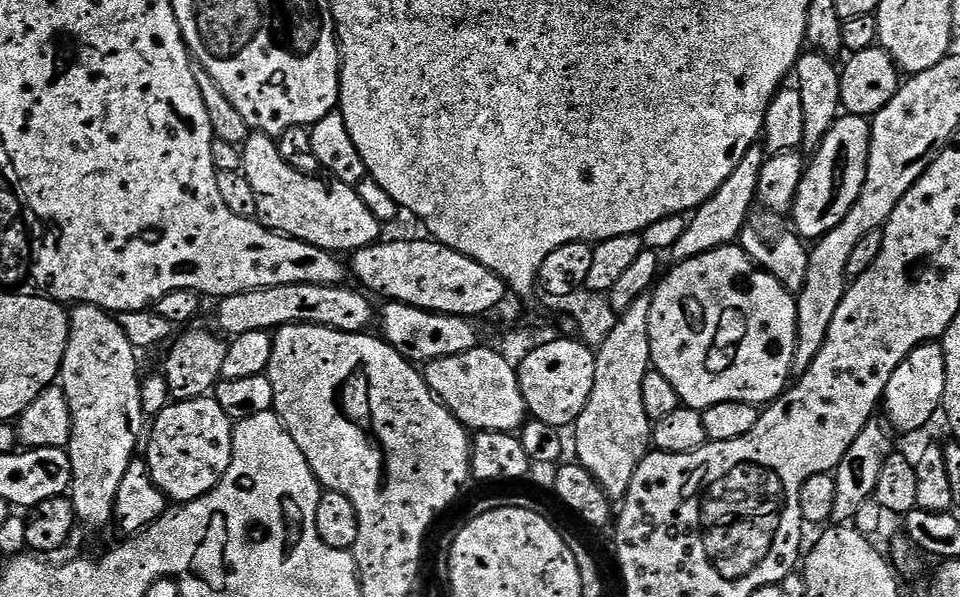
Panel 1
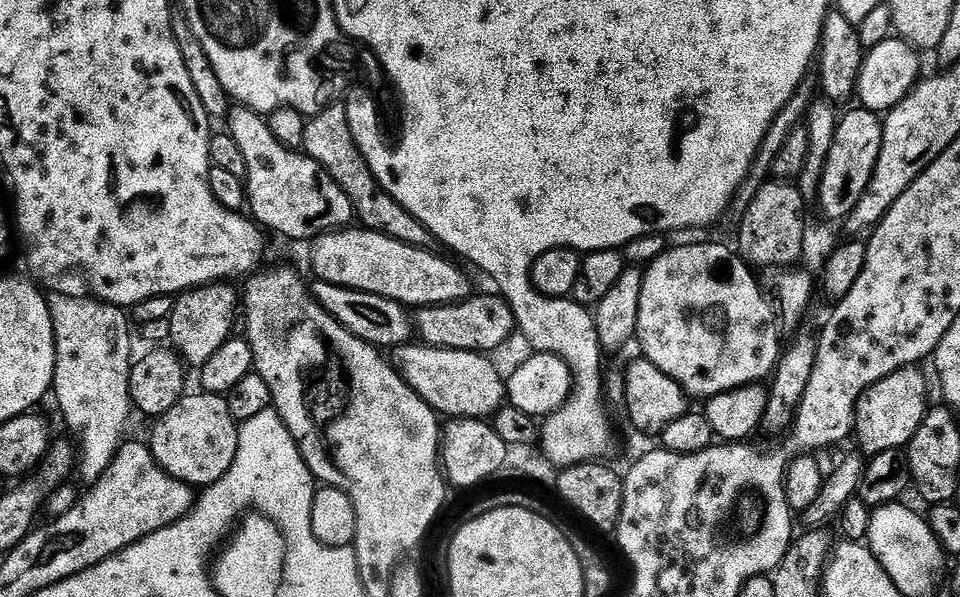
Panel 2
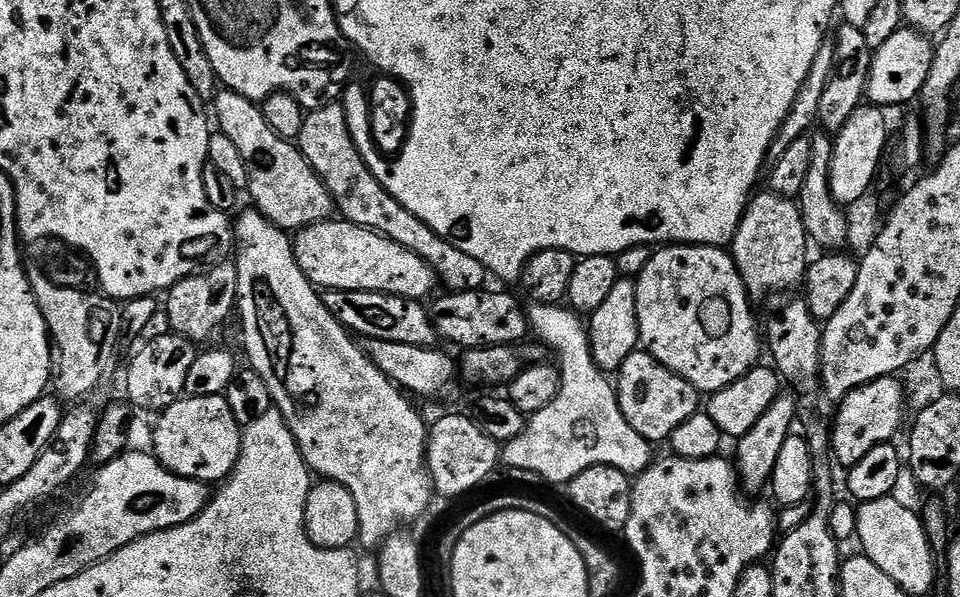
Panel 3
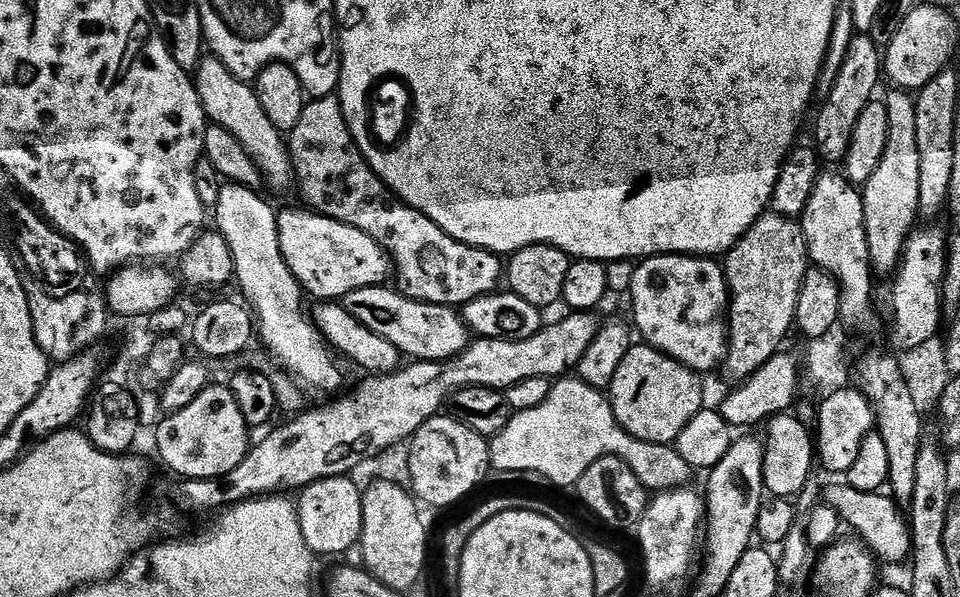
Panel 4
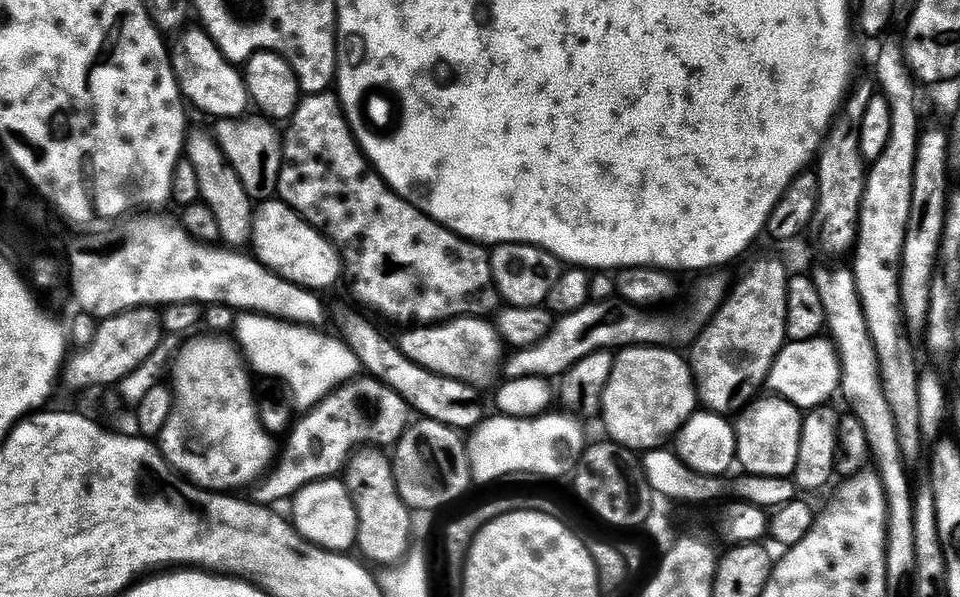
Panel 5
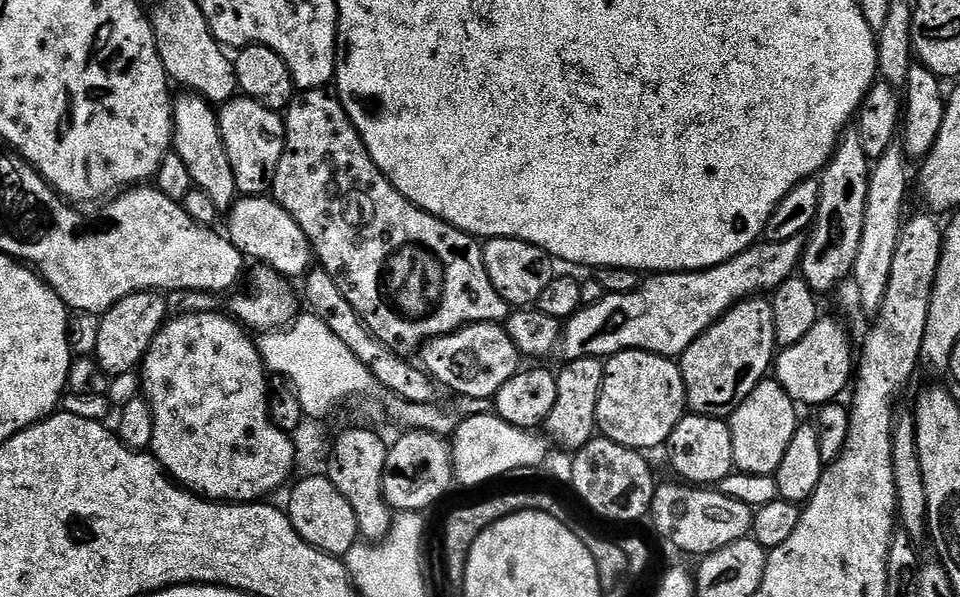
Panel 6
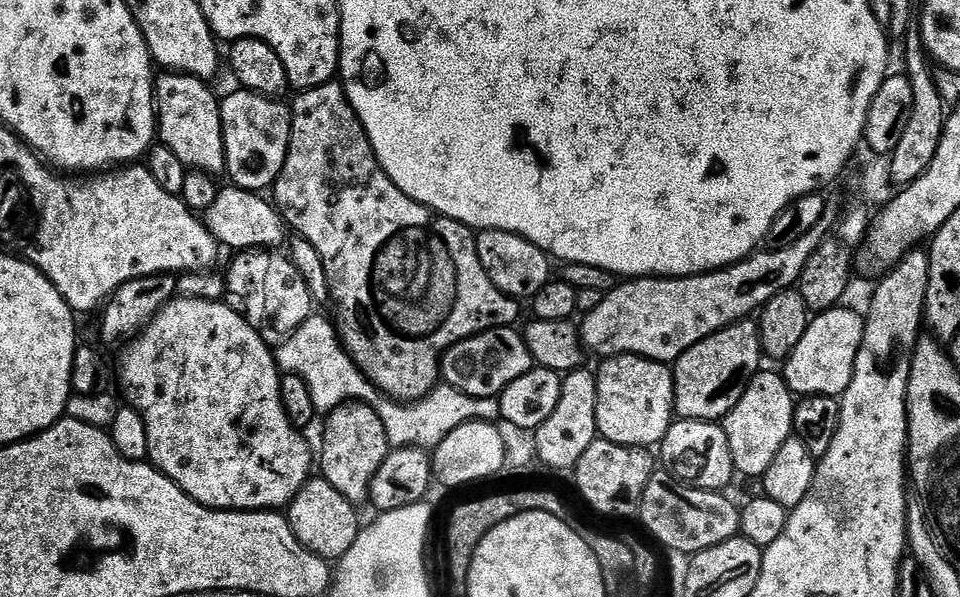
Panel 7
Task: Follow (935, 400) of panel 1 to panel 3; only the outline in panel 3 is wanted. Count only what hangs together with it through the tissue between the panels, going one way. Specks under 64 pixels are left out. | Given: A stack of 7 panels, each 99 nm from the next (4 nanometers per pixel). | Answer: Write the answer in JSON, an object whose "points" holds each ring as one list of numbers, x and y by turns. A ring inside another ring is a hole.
{"points":[[883,376,872,384,863,384,855,388,846,398,839,401,836,421,831,421,832,454,837,465,847,470,854,467,874,446,895,441,896,431,906,413,906,389,896,376]]}

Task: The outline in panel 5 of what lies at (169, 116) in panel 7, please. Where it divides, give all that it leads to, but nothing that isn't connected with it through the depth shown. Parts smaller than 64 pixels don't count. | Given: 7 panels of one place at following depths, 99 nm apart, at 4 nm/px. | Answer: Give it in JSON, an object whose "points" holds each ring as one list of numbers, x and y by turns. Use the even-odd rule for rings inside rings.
{"points":[[193,131,186,141,186,158,194,162,198,170,198,188,200,199,210,210,214,210,214,218,218,218,220,239,229,249,240,250,251,241,252,223,254,221,254,201,246,194,246,186,242,186,238,174,228,165,228,159,216,145,215,139,204,132]]}

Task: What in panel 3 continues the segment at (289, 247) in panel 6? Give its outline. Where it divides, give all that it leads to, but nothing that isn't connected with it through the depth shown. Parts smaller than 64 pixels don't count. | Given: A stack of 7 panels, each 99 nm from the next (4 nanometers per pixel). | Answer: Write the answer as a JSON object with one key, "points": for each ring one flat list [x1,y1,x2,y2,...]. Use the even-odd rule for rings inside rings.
{"points":[[329,218,321,224,311,224,299,229,294,236,294,247,296,249,296,261,306,274,306,278,320,290,331,290,334,292,385,292,387,296,400,296,404,300,423,301,424,296,433,295,432,287,437,287,436,272,430,265,418,258,406,246,398,246,398,242,387,240,377,232,371,232,357,224,352,224,343,218]]}

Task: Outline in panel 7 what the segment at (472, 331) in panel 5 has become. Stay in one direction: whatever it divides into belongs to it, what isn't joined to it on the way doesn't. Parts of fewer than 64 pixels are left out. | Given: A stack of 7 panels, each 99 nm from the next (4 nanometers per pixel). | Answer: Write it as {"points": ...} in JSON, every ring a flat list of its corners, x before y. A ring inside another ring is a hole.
{"points":[[515,327,491,328,478,336,458,342,449,352,444,353,442,361,442,380,451,388,462,390,471,396,499,397,510,382,522,378,534,366,530,350,523,335,515,332]]}

